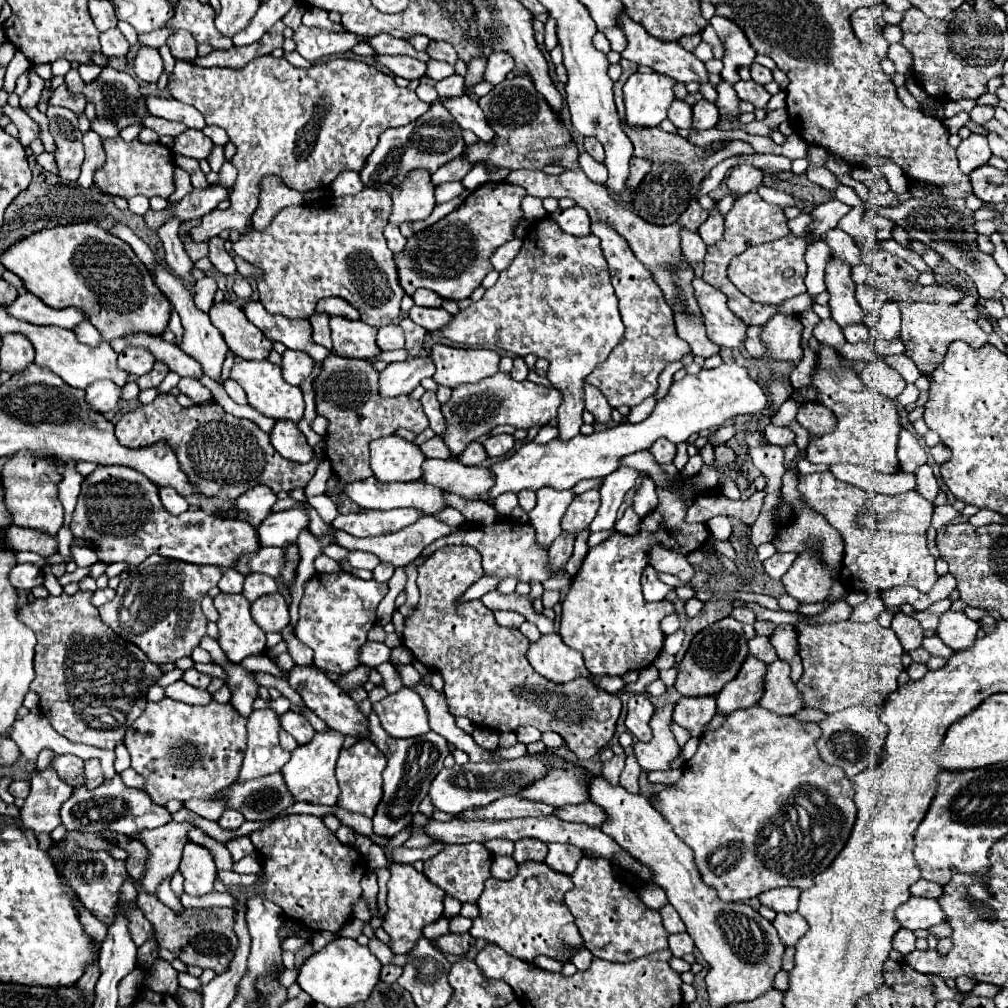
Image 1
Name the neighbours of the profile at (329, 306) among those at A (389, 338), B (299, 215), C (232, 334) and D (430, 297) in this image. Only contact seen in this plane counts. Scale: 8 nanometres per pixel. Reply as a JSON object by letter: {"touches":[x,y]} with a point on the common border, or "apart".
{"A":"apart","B":{"touches":[339,298]},"C":"apart","D":"apart"}

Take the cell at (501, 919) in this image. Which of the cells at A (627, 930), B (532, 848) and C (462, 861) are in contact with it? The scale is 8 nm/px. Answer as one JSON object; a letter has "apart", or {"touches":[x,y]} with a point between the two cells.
{"A":{"touches":[570,911]},"B":{"touches":[531,860]},"C":{"touches":[482,890]}}

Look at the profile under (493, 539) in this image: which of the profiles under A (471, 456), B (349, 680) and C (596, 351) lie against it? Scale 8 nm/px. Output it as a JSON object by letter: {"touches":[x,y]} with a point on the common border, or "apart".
{"A":"apart","B":"apart","C":"apart"}

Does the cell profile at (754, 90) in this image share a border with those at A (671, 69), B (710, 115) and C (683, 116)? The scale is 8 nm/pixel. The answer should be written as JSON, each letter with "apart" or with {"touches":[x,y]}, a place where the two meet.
{"A":"apart","B":"apart","C":"apart"}

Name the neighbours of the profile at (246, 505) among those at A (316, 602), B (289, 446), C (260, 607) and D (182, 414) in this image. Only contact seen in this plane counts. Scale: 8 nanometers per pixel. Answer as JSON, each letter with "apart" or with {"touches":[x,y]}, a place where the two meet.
{"A":"apart","B":"apart","C":"apart","D":{"touches":[256,486]}}

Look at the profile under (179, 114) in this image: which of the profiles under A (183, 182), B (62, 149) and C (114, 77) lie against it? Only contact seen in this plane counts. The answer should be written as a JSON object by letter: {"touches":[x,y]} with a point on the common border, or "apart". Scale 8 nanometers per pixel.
{"A":"apart","B":"apart","C":{"touches":[144,106]}}

